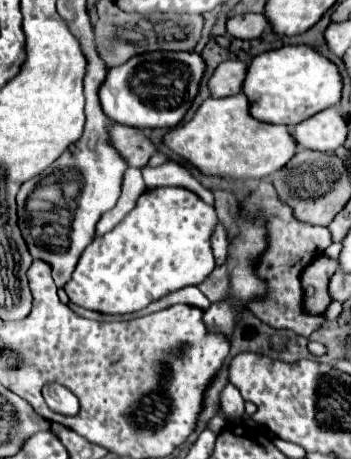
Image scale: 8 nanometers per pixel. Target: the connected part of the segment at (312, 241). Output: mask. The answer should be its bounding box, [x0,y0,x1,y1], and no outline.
[243,180,333,336]

